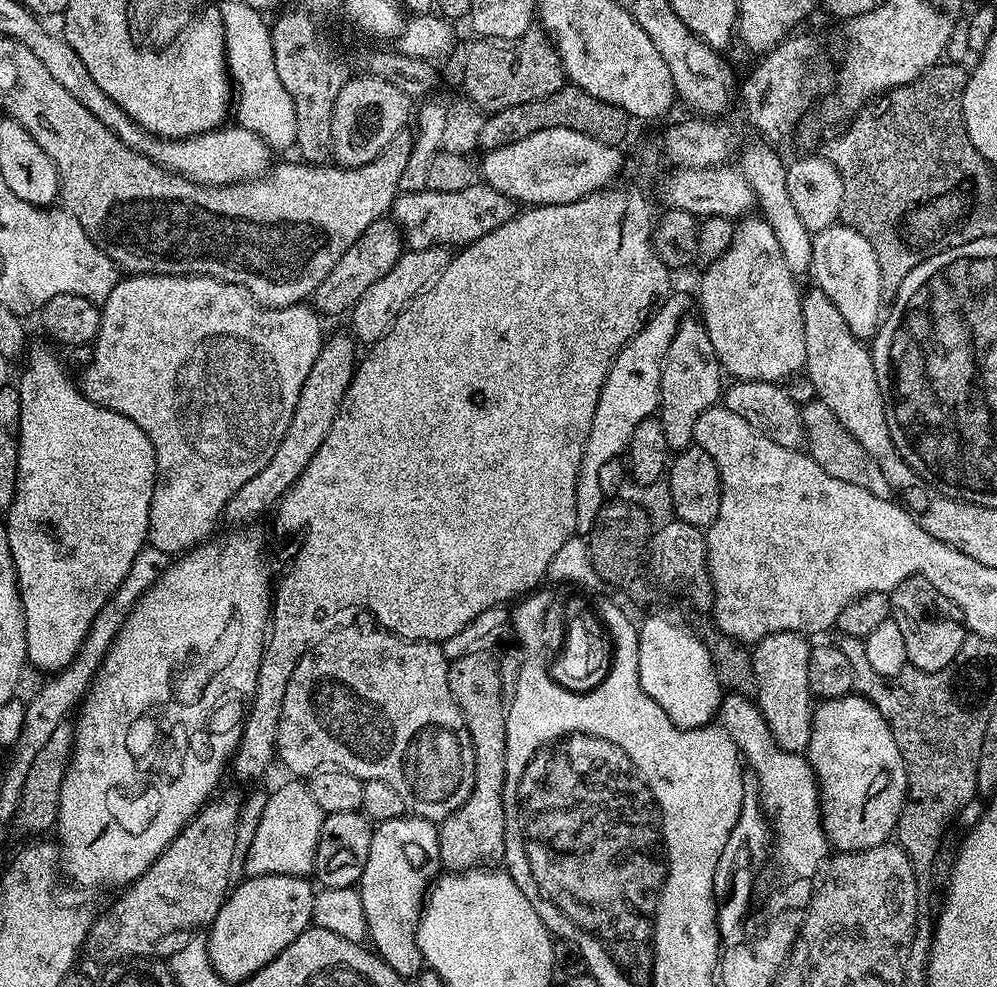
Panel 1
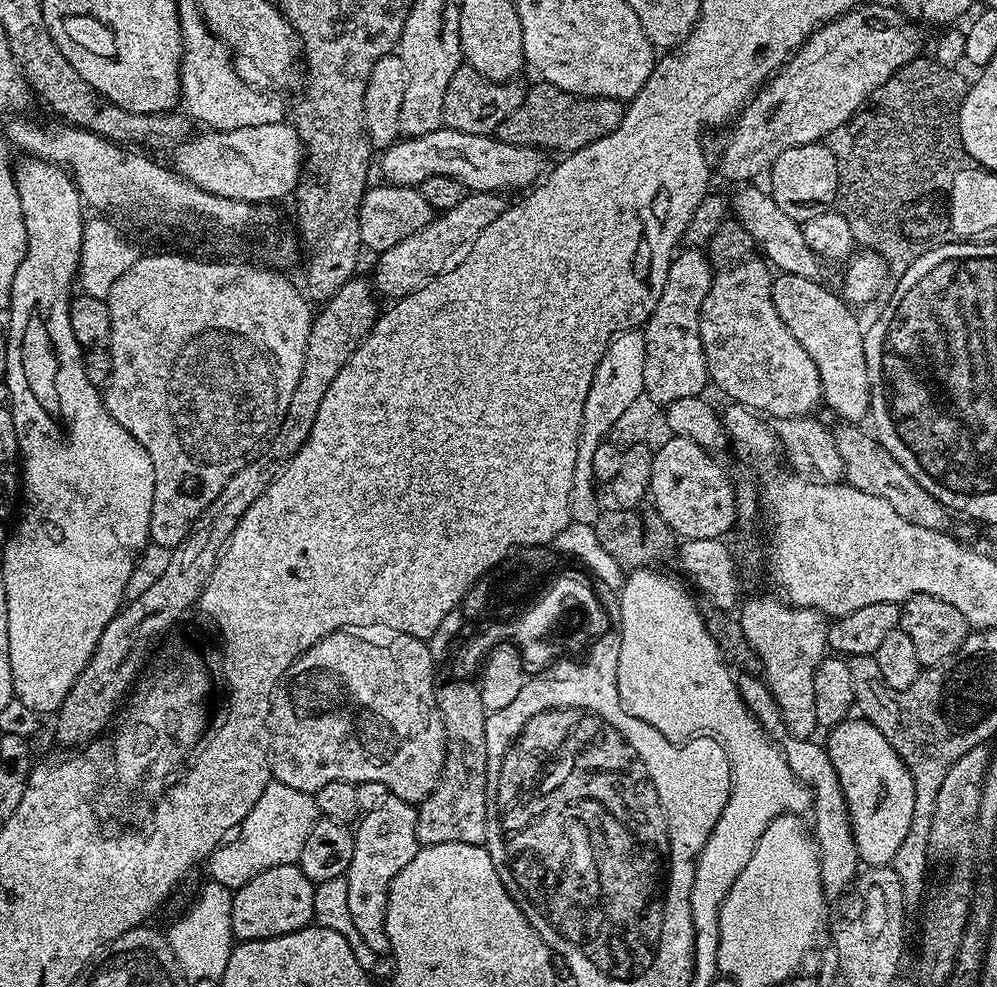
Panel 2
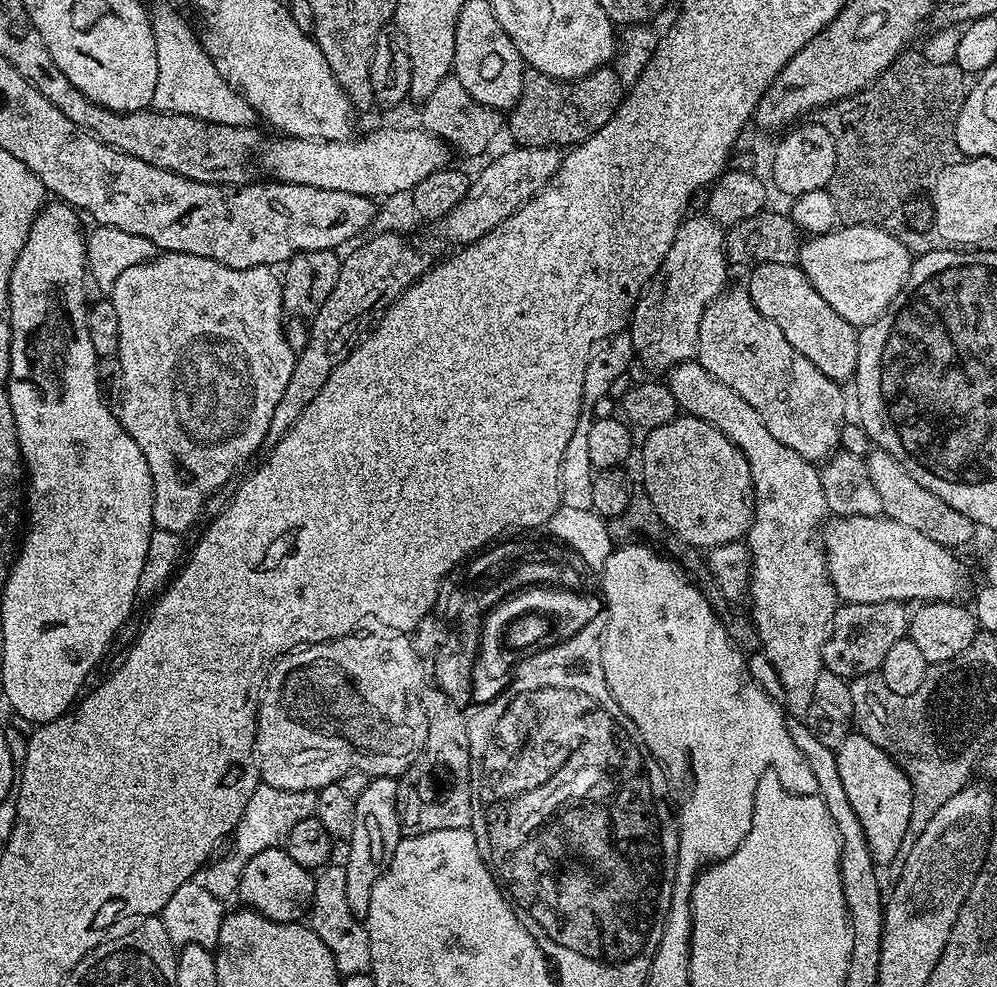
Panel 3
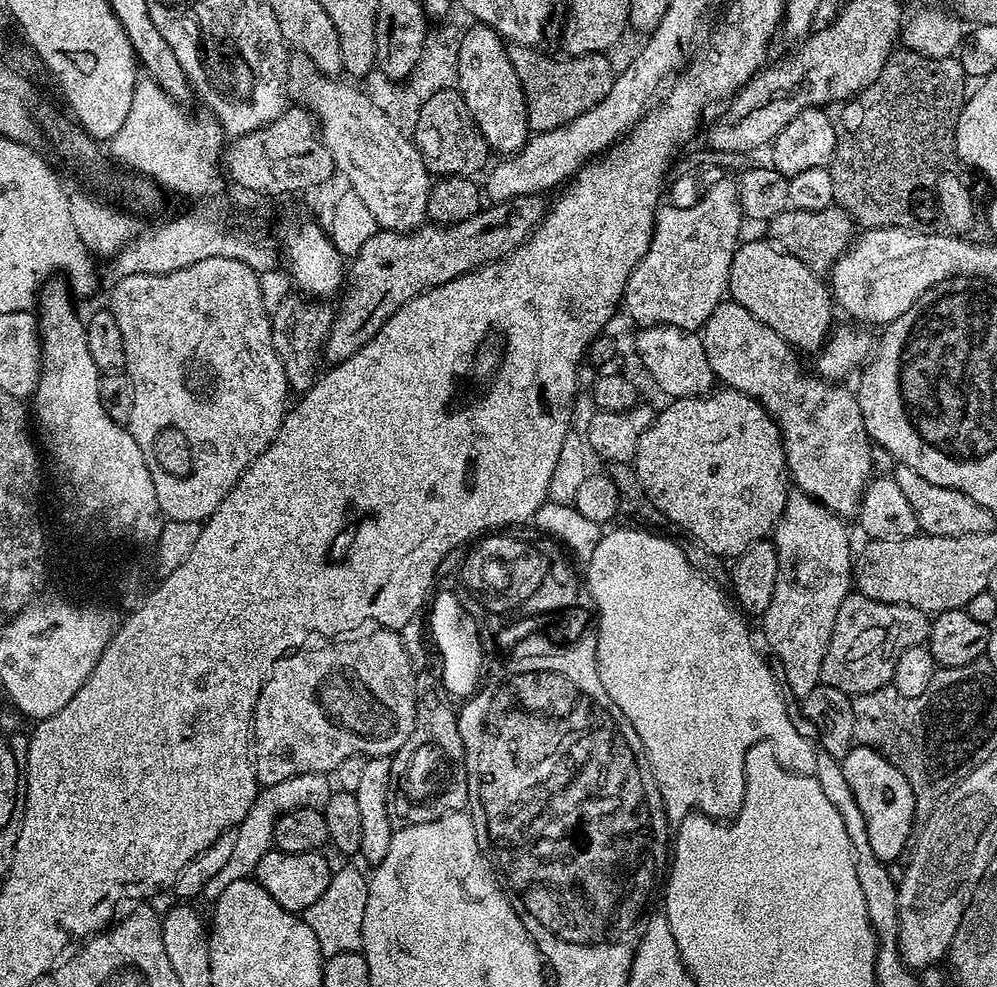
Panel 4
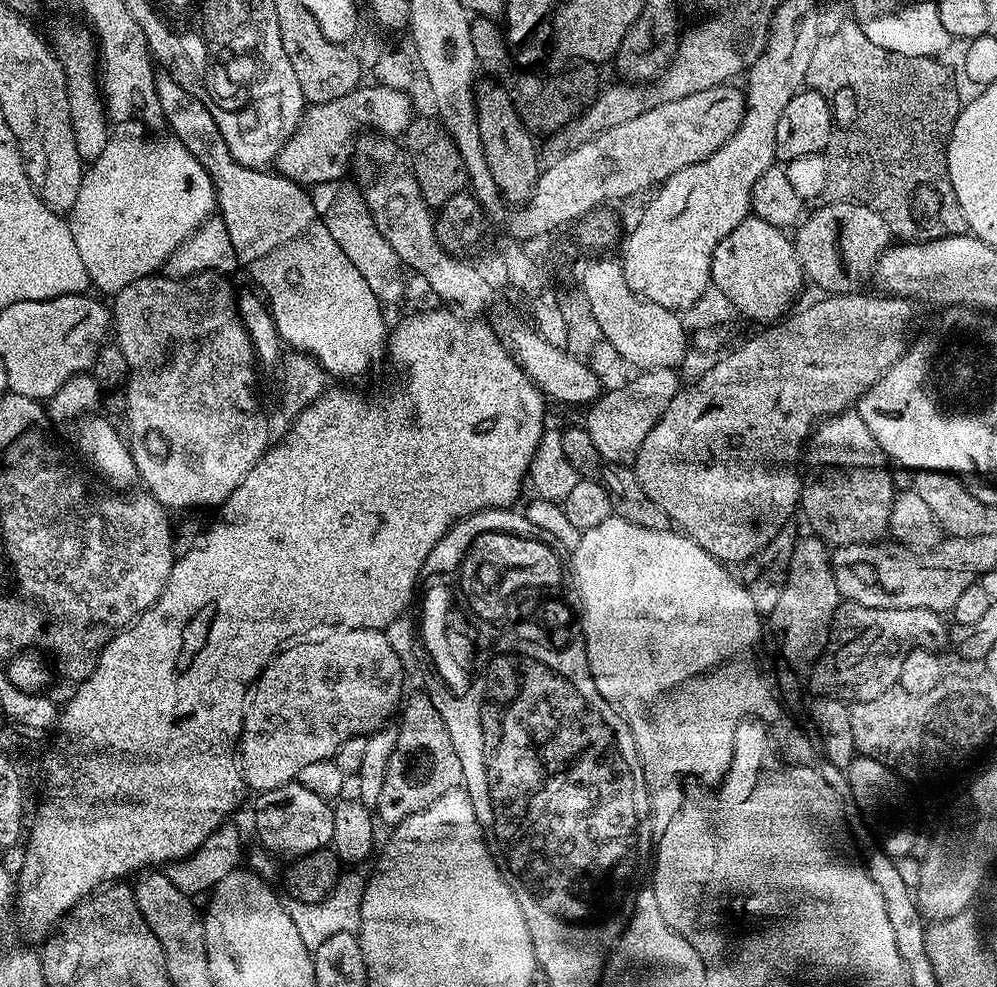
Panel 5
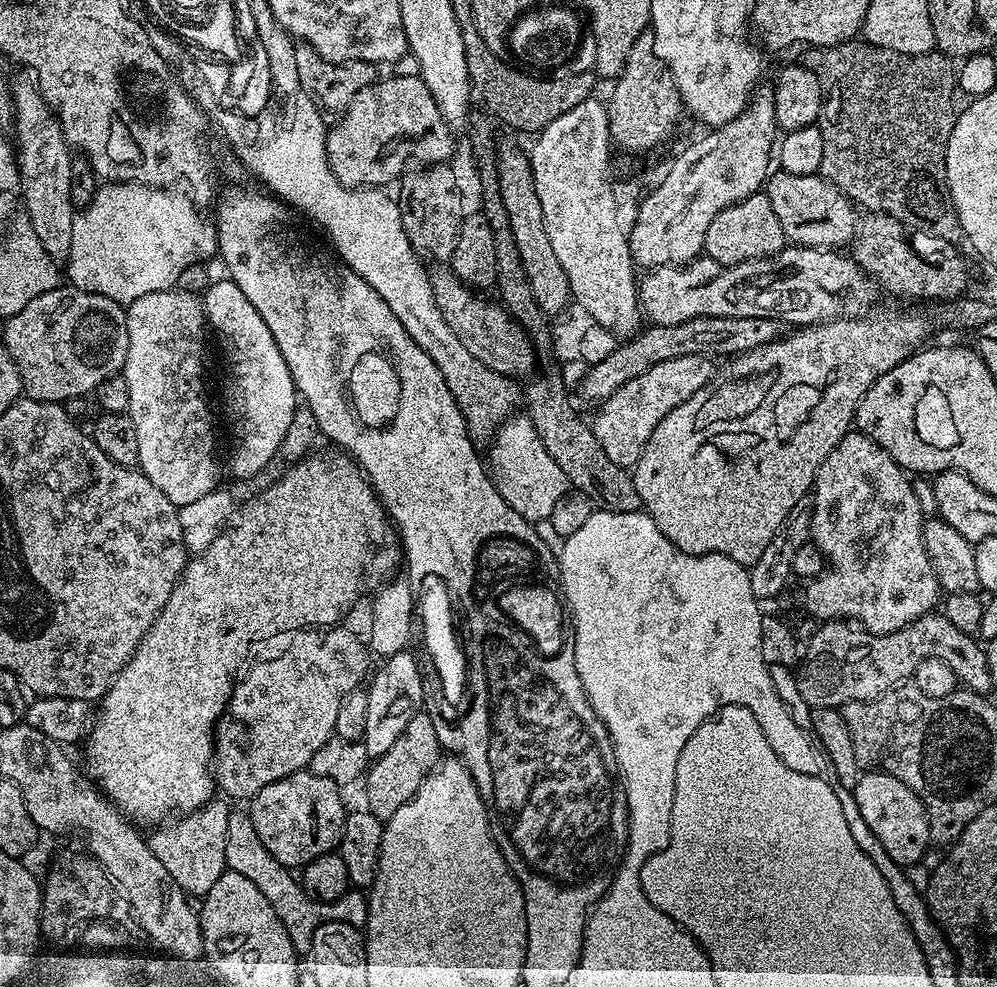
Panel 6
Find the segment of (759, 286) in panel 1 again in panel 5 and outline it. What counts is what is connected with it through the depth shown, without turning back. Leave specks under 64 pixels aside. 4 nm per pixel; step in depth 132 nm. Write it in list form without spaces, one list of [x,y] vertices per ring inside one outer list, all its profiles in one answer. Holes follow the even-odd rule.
[[[849,410],[839,416],[830,416],[819,421],[812,429],[812,435],[806,444],[806,464],[808,472],[803,473],[799,507],[802,516],[808,519],[813,533],[829,546],[842,544],[874,544],[883,541],[889,535],[888,519],[892,509],[892,499],[897,490],[892,484],[889,461],[878,446],[874,434],[866,430],[859,411]]]

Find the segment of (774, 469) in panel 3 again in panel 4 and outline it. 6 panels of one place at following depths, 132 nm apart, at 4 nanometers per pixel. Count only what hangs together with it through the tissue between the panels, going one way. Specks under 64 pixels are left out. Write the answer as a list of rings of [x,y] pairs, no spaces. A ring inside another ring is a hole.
[[[655,324],[652,328],[641,327],[636,336],[636,352],[644,363],[652,380],[668,395],[668,398],[702,396],[713,391],[717,383],[706,358],[704,341],[696,332],[685,332],[682,328],[668,328]],[[796,490],[789,495],[786,506],[782,510],[780,520],[774,529],[774,543],[778,554],[778,578],[774,582],[774,598],[764,611],[764,636],[772,647],[774,655],[780,659],[780,668],[784,671],[783,683],[788,683],[787,691],[793,692],[796,698],[803,698],[821,684],[822,658],[826,654],[826,646],[830,642],[830,634],[834,630],[834,618],[838,618],[838,606],[853,591],[852,565],[854,563],[854,547],[848,537],[848,528],[843,519],[835,516],[826,506],[819,504],[812,496]]]

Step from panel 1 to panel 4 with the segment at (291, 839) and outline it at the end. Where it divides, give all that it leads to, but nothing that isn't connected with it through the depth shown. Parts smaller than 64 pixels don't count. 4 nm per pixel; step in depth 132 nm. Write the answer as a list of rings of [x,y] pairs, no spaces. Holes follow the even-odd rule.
[[[322,772],[294,774],[294,778],[286,778],[286,782],[274,782],[261,787],[257,791],[256,800],[250,806],[246,818],[242,818],[242,822],[237,824],[234,829],[236,838],[234,851],[230,854],[230,859],[226,862],[226,866],[222,866],[222,870],[218,870],[218,874],[214,874],[214,878],[210,878],[210,882],[206,882],[202,893],[203,899],[206,898],[208,902],[215,902],[222,894],[222,890],[226,890],[226,886],[231,886],[233,882],[239,880],[247,880],[255,873],[258,862],[262,862],[266,853],[273,851],[272,835],[274,834],[276,819],[279,816],[299,808],[323,810],[326,802],[330,802],[333,791],[333,781]]]

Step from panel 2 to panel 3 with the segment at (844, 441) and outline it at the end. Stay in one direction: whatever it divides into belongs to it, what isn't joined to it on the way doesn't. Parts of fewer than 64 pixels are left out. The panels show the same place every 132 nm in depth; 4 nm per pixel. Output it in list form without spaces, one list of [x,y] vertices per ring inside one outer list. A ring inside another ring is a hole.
[[[873,447],[866,459],[870,479],[878,490],[878,498],[882,498],[883,515],[894,522],[902,522],[902,526],[911,526],[913,530],[918,530],[918,534],[926,534],[926,538],[934,538],[934,542],[953,550],[960,550],[963,544],[968,544],[975,538],[978,526],[973,520],[966,518],[966,514],[959,510],[954,510],[954,506],[942,502],[938,494],[930,494],[926,486],[914,482],[910,470],[906,470],[906,466],[902,466],[902,462],[894,458],[894,454]]]

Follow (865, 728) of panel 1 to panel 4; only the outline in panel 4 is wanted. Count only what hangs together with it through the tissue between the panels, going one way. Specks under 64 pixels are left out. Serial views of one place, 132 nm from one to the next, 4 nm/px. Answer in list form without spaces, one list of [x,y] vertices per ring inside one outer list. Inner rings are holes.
[[[859,746],[849,750],[846,758],[840,761],[840,769],[850,785],[850,794],[854,794],[854,802],[858,802],[858,810],[862,810],[862,818],[866,818],[870,850],[885,862],[893,862],[900,855],[903,857],[914,836],[916,803],[914,790],[910,790],[910,782],[906,782],[902,770],[895,768],[881,752]]]

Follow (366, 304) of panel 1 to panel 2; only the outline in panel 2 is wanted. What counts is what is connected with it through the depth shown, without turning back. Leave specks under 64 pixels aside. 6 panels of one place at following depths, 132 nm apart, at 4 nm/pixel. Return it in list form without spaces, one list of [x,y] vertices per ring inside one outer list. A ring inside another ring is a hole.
[[[468,192],[448,212],[439,213],[422,230],[410,234],[410,238],[402,238],[398,246],[390,246],[390,250],[379,253],[376,264],[376,280],[374,288],[381,297],[389,296],[395,302],[428,284],[436,276],[448,269],[456,267],[470,254],[478,234],[498,218],[506,207],[505,197],[498,192]],[[384,295],[384,296],[383,296]]]

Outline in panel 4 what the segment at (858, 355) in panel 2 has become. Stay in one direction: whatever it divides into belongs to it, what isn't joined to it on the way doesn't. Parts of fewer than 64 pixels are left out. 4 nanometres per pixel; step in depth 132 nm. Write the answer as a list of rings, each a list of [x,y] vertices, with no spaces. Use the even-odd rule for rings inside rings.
[[[767,239],[747,240],[737,247],[730,262],[727,295],[736,300],[738,306],[746,306],[758,322],[766,322],[770,330],[777,332],[801,353],[819,353],[834,327],[834,297],[829,285],[825,281],[823,284],[820,281],[823,279],[798,262],[798,258]]]

